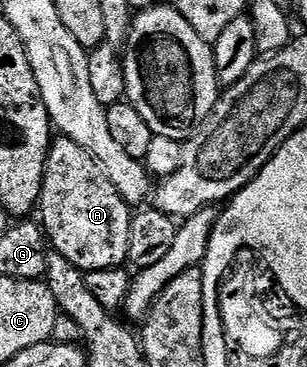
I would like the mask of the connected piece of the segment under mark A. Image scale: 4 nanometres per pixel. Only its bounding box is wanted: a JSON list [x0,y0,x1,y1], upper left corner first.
[38,137,133,273]

